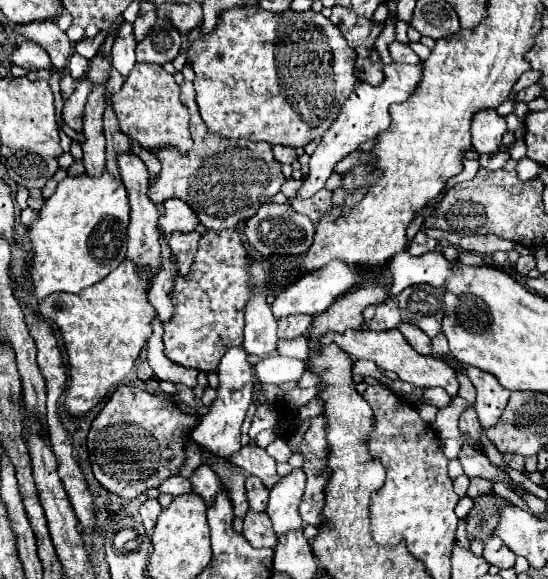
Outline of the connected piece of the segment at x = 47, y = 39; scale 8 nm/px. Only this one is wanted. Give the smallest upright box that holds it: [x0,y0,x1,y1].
[16,21,72,73]

